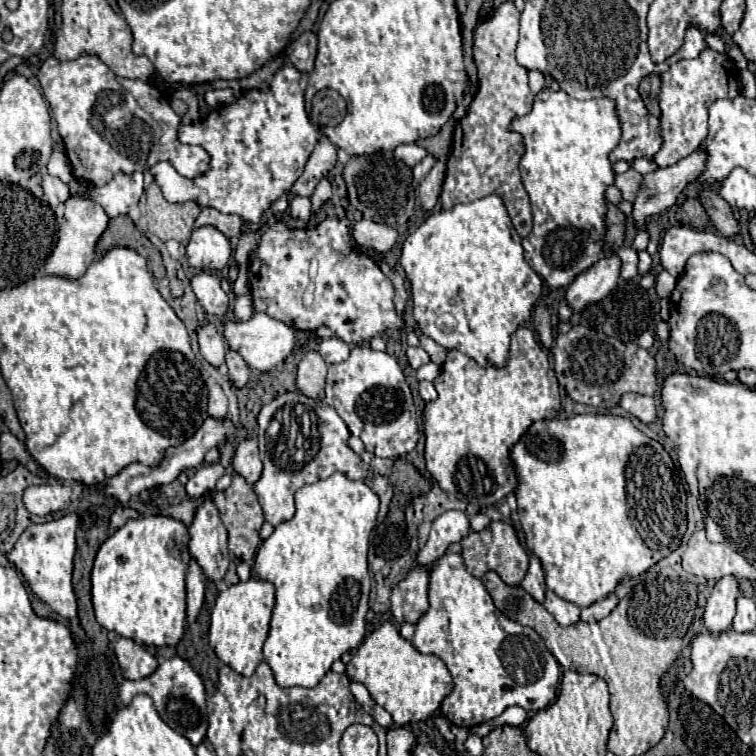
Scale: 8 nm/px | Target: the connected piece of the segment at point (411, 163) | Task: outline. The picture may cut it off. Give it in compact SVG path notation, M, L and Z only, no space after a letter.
M411 143L411 145L399 145L395 149L395 157L401 159L407 167L415 167L417 163L421 163L425 159L425 155L427 155L427 151L423 147L415 145L415 143Z

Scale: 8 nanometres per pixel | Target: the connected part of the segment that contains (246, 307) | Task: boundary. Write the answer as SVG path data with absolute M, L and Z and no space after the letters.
M243 295L243 297L235 299L233 315L235 315L235 321L247 321L253 315L251 313L251 299L249 299L249 295Z

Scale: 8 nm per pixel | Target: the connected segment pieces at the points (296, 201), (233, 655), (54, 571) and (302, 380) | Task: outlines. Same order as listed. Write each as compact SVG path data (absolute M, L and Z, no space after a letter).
M293 197L293 201L289 203L289 213L293 217L299 217L299 219L307 221L311 217L311 201L309 201L309 197Z
M249 579L245 583L227 587L217 597L217 603L211 613L209 641L213 641L217 657L239 675L245 677L253 675L263 659L263 641L267 639L269 633L269 619L273 605L275 605L275 587L269 581L261 579Z
M73 511L49 523L27 527L7 555L7 559L27 579L33 595L43 603L47 603L55 613L69 619L77 617L77 601L71 585L71 571L73 571L73 557L75 557L75 529L77 529L79 513L81 511Z
M305 351L297 365L297 389L311 399L323 399L325 375L327 363L321 355L317 351Z

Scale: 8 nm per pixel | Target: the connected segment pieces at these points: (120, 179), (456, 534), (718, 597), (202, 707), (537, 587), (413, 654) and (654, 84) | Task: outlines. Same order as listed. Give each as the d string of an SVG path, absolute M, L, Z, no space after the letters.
M143 173L129 175L117 175L111 183L103 187L95 187L89 193L89 199L99 203L107 217L113 219L117 215L125 215L129 205L137 205L139 197L143 195Z
M445 511L433 521L425 549L417 555L417 563L431 565L435 559L445 555L451 543L461 541L471 533L469 515L463 511Z
M729 575L717 581L711 597L707 599L705 613L703 613L703 623L711 633L721 633L731 627L735 617L737 595L739 595L737 579Z
M173 657L163 661L157 671L141 681L125 681L121 685L119 697L123 701L123 705L129 705L131 699L135 695L149 695L157 707L157 713L161 715L161 719L173 727L177 733L181 733L183 737L187 737L193 745L199 745L205 737L207 731L207 705L205 705L205 687L199 679L199 675L189 667L187 661L183 661L181 657Z
M531 555L531 563L529 563L529 569L527 569L527 575L525 579L521 581L521 587L539 603L543 603L543 597L545 597L545 591L547 591L547 585L545 585L545 571L541 567L541 561Z
M383 623L361 643L361 647L353 653L353 659L347 663L347 677L351 681L363 683L367 687L367 691L371 693L373 701L377 705L385 707L393 715L393 723L399 727L403 727L411 721L429 719L435 711L439 711L441 699L445 699L445 695L449 695L449 691L453 689L453 679L451 679L445 663L441 659L437 659L435 655L421 655L409 641L405 641L399 635L399 631L393 623Z
M657 75L645 77L645 81L643 81L641 87L639 87L641 97L643 97L643 101L645 101L649 113L655 115L655 117L661 117L661 109L659 109L659 103L657 103L657 99L659 99L659 89L661 89L661 79L659 79Z

